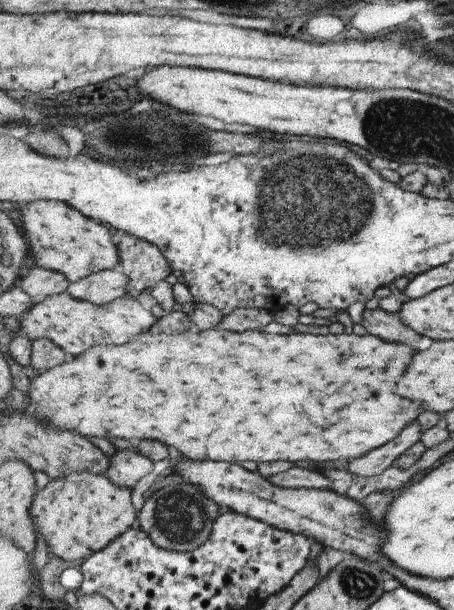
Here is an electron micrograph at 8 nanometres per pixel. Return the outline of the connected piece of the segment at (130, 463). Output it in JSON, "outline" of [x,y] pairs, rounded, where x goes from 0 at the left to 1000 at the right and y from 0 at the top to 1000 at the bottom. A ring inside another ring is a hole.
{"outline":[[[280,738],[280,741],[253,744],[236,780],[262,798],[295,803],[315,784],[335,777],[337,770],[341,770],[341,761],[333,751],[324,751],[306,741]]]}

